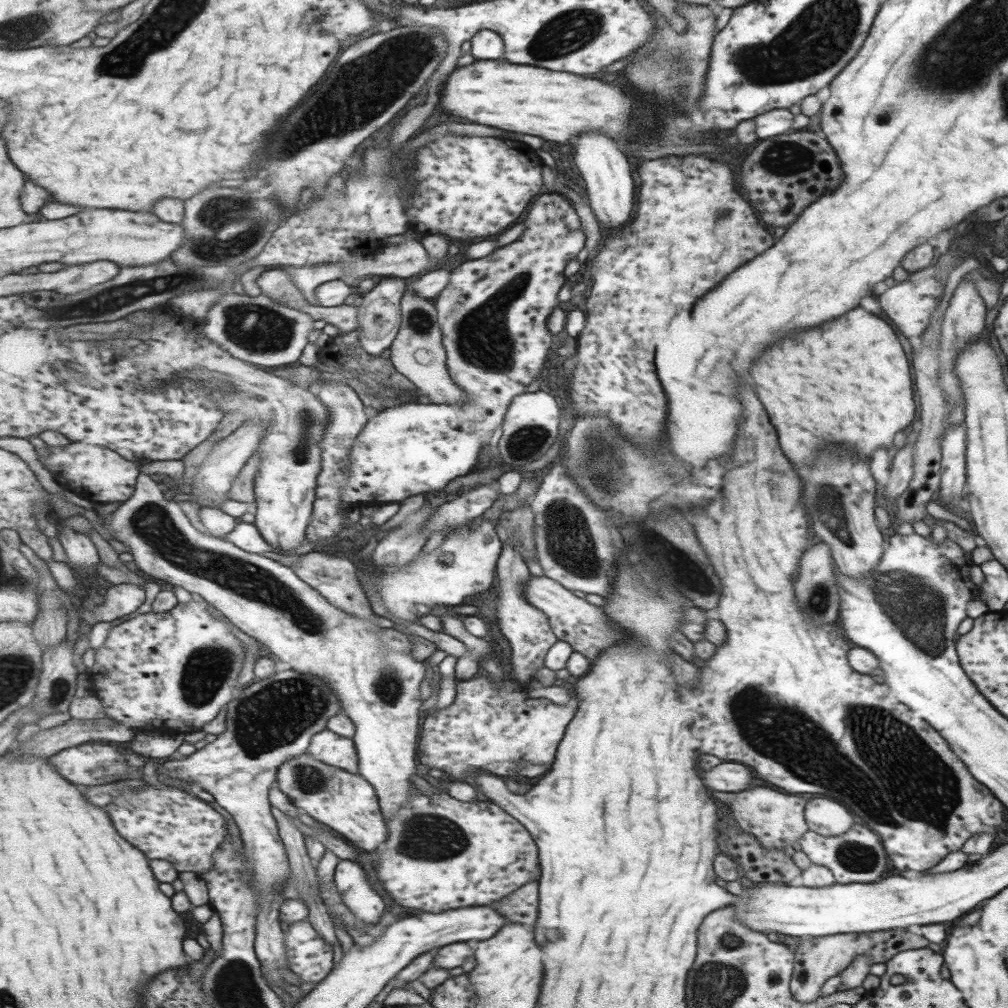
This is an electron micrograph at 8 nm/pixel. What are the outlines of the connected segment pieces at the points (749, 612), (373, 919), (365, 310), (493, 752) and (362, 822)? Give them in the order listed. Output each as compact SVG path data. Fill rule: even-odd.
M743 384L739 386L739 390L743 390L743 406L747 406L747 418L743 418L743 430L739 430L739 434L743 436L741 440L741 446L743 450L735 450L735 454L731 456L731 462L727 464L727 478L723 478L723 494L725 494L725 500L729 502L739 502L737 508L741 514L737 514L741 518L735 518L733 514L729 514L729 508L723 510L719 514L719 518L713 518L713 516L703 516L701 520L697 520L697 526L703 528L705 532L701 532L701 536L707 536L707 534L715 534L715 532L707 532L711 528L717 528L719 532L719 542L717 542L717 548L707 548L705 554L715 570L715 574L719 576L719 582L721 582L721 590L723 590L723 598L719 597L717 607L712 611L715 618L719 619L726 630L726 638L723 644L716 646L715 653L708 659L707 662L703 662L699 674L699 684L695 690L685 690L679 686L679 690L683 690L683 702L687 702L687 706L691 706L691 712L707 712L703 714L703 718L699 716L699 720L695 722L695 734L699 734L699 742L703 742L703 754L711 754L711 756L717 756L721 760L729 760L733 762L741 762L741 764L747 764L751 766L751 770L754 772L757 778L777 786L777 788L783 788L791 794L821 794L821 796L827 796L827 798L833 798L837 802L841 802L843 806L847 806L860 824L870 827L871 830L877 831L879 834L880 841L886 853L889 854L893 866L897 870L917 870L917 872L926 871L927 868L935 866L941 858L947 857L949 852L955 852L961 848L961 844L973 836L973 832L987 832L987 834L995 834L1001 826L1003 826L1003 806L999 800L993 798L993 794L983 786L979 784L977 780L973 780L973 776L970 772L967 772L967 768L963 766L963 762L957 758L956 754L953 754L949 750L949 746L945 744L942 736L939 736L932 726L929 726L927 722L921 722L919 718L915 718L914 711L912 711L905 703L899 701L899 697L892 694L888 686L879 682L878 679L869 676L867 674L859 674L855 672L847 663L847 653L849 650L855 646L853 643L849 642L842 633L842 628L836 622L827 624L807 624L809 620L807 617L801 616L799 612L798 602L796 601L796 596L794 593L793 584L769 584L769 582L793 582L795 578L795 566L800 564L799 558L807 546L807 510L803 506L803 496L802 496L802 481L799 470L793 470L793 466L789 466L789 462L785 460L785 456L781 454L779 446L777 446L777 436L775 436L775 430L773 426L769 424L767 420L767 414L763 410L763 406L759 404L757 396L753 394L751 386ZM729 530L735 530L735 534L729 536Z
M342 859L337 867L335 884L347 906L368 925L377 924L385 914L385 900L373 890L361 864Z
M384 277L367 294L362 296L359 326L359 342L365 352L373 356L381 356L387 348L391 348L403 321L402 298L406 293L407 280L401 277Z
M491 678L459 682L457 700L441 712L432 709L424 719L419 743L421 765L424 770L445 770L455 778L467 778L477 772L515 776L519 766L529 762L552 766L579 703L576 696L567 706L557 706L545 698L529 698L529 692L511 680L501 682L501 686Z
M308 752L301 756L284 762L277 772L279 789L293 802L298 810L307 811L321 824L331 828L337 834L344 836L345 840L351 840L351 844L363 850L377 850L385 840L388 840L390 830L387 820L380 806L380 799L375 787L360 773L353 774L351 771L328 765L316 759Z

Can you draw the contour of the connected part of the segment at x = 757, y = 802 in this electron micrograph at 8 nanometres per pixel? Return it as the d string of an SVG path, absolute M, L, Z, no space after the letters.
M761 786L736 793L712 792L712 796L727 804L735 822L738 822L747 834L753 834L763 847L783 849L785 846L793 846L808 831L803 816L806 802L799 796L781 794L777 790Z

